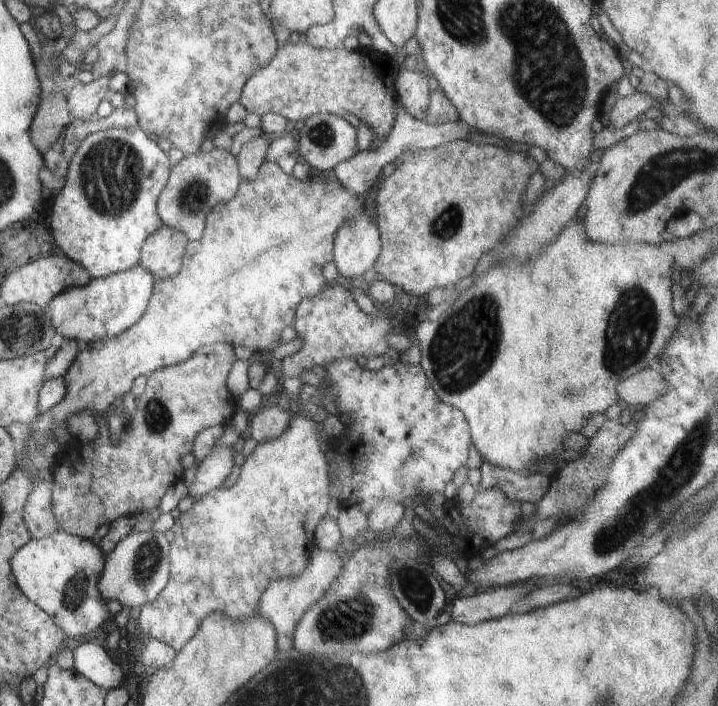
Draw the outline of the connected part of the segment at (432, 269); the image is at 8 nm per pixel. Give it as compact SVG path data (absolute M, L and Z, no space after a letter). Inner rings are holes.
M468 139L448 142L435 149L403 152L395 164L395 173L381 179L376 209L372 212L381 240L381 251L372 268L372 276L400 286L416 300L423 300L431 290L468 278L478 259L512 232L523 213L522 196L526 184L539 167L528 153L479 145Z

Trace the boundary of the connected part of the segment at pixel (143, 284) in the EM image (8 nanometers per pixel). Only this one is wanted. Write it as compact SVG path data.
M140 264L104 278L92 278L87 285L63 291L50 302L47 311L51 325L66 340L84 345L104 337L116 338L143 316L152 296L153 284L153 276Z

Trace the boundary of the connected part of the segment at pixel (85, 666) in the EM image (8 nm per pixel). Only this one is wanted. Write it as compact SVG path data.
M84 642L71 647L73 669L83 674L84 678L98 686L110 690L124 686L123 674L116 659L111 658L98 644Z

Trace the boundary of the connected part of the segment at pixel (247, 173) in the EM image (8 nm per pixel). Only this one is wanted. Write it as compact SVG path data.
M261 134L242 146L237 154L239 175L242 179L253 181L265 162L266 153L269 147L268 134Z

